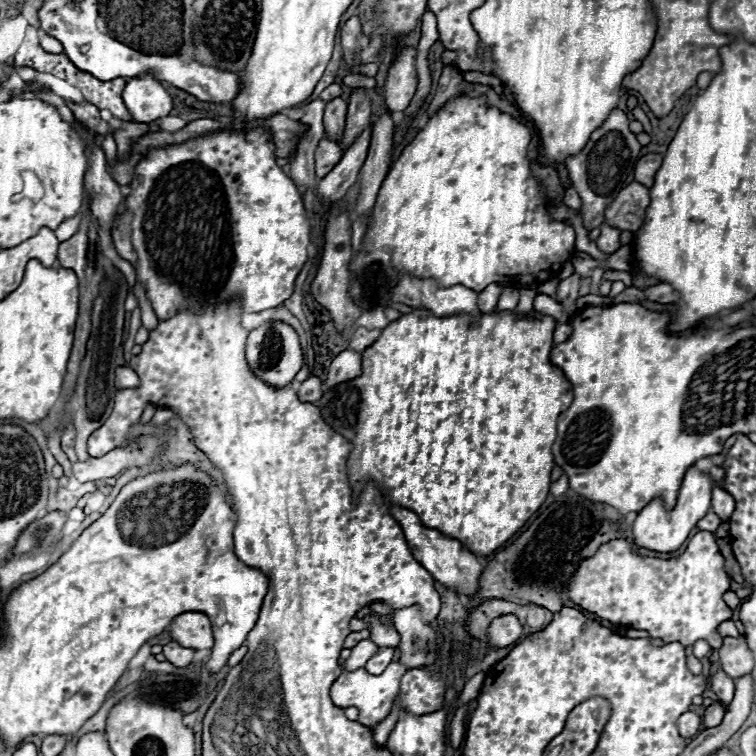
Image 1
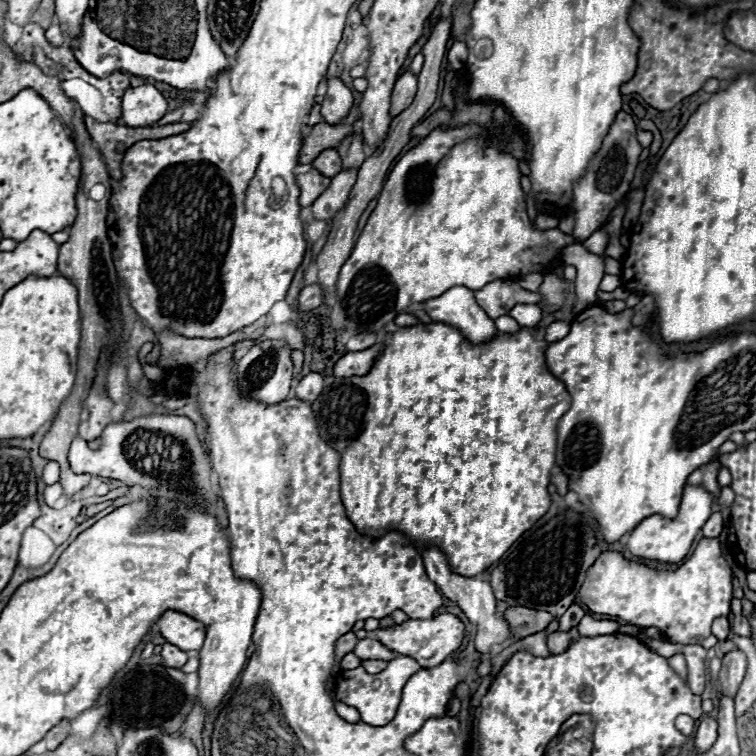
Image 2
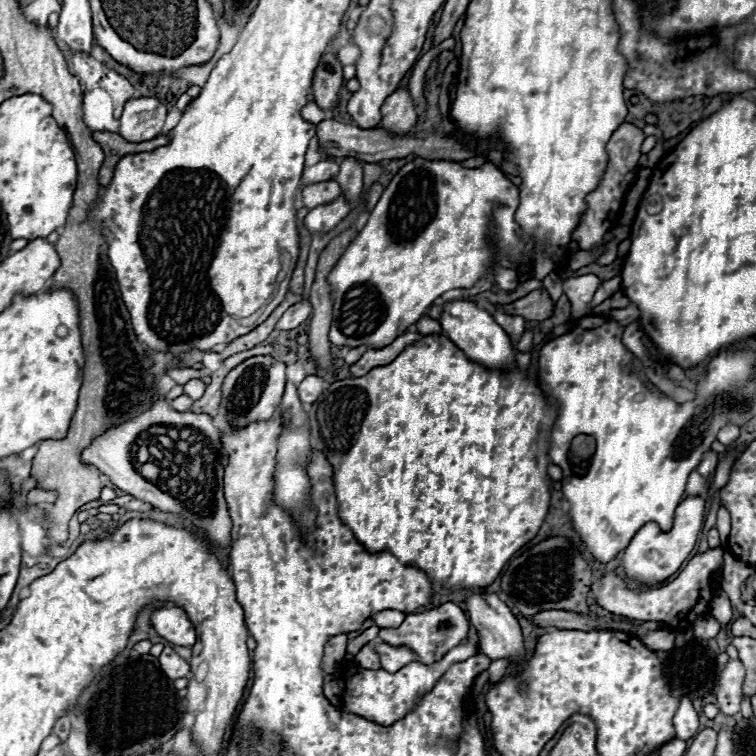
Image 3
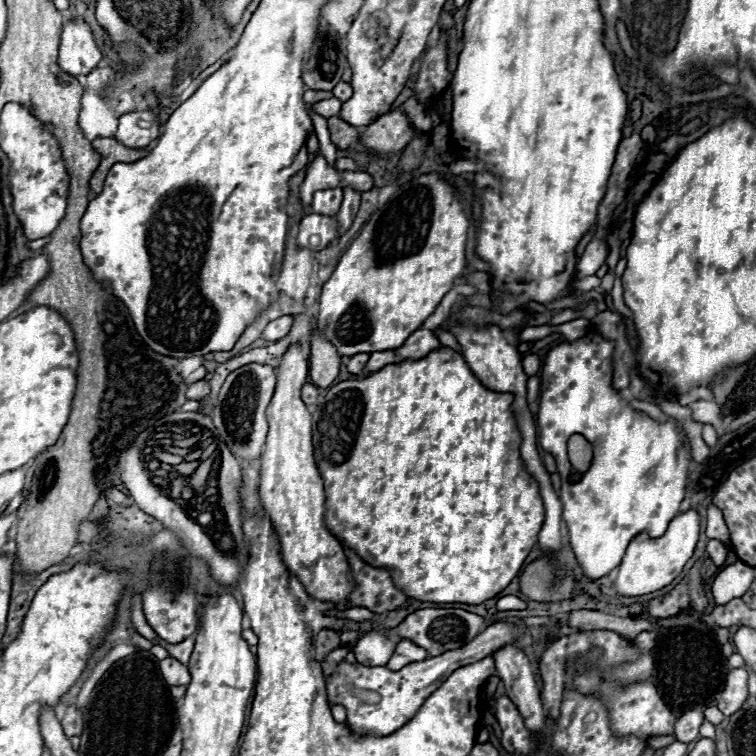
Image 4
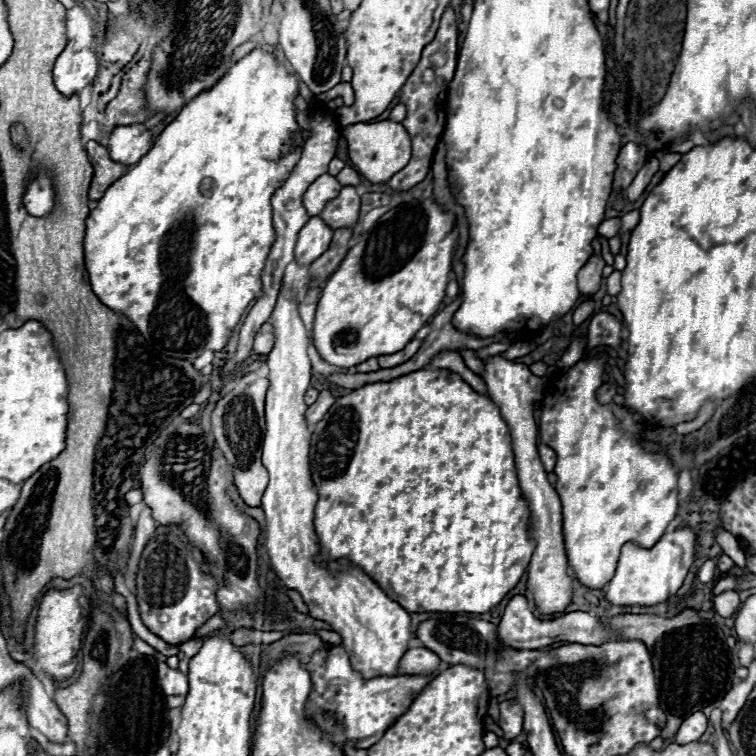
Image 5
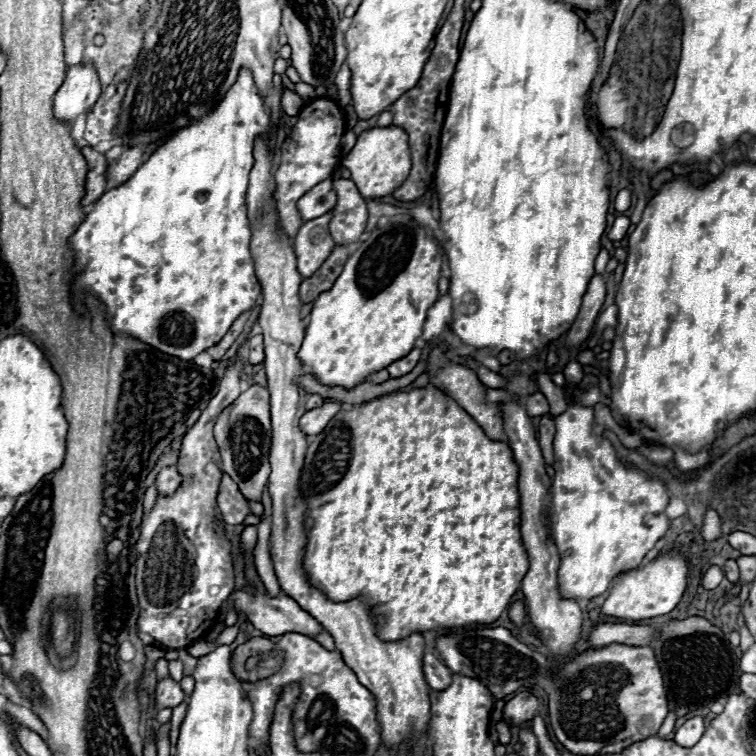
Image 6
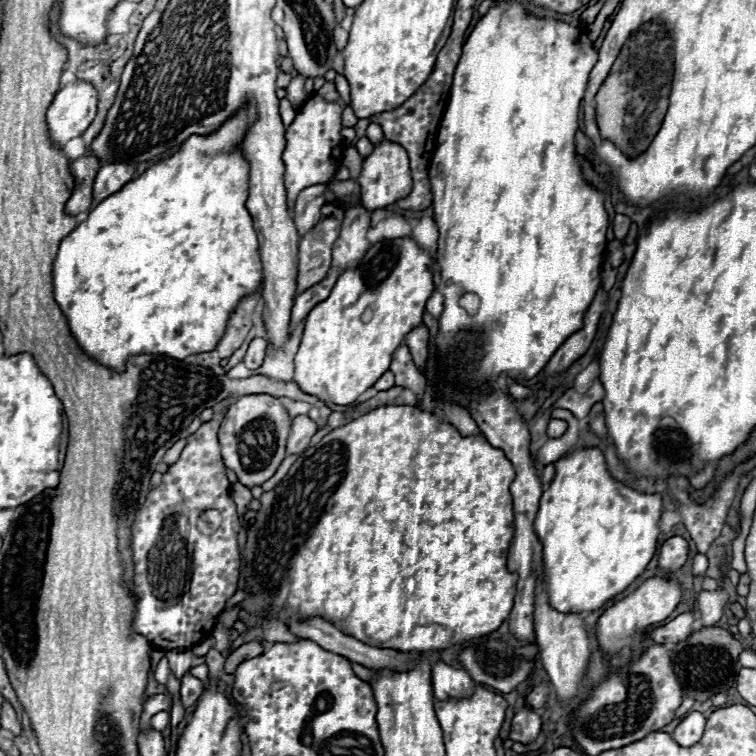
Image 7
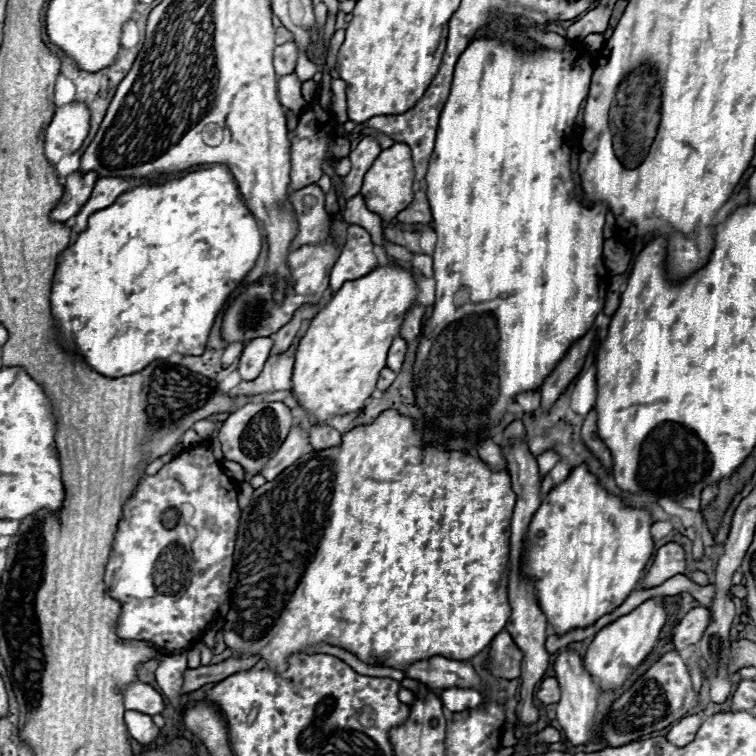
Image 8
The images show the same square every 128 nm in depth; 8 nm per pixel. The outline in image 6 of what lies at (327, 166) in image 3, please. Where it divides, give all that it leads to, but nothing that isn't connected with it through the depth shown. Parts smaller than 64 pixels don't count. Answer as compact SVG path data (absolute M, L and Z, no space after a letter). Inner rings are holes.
M324 180L310 188L300 200L298 200L298 210L304 222L314 220L328 210L332 210L336 204L336 194L332 192L332 180Z

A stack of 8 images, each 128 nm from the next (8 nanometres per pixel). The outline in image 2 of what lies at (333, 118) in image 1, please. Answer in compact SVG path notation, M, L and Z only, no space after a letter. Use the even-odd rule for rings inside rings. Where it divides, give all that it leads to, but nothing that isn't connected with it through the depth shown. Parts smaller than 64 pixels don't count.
M328 78L328 92L320 106L328 124L340 124L352 108L352 92L342 84L340 78Z

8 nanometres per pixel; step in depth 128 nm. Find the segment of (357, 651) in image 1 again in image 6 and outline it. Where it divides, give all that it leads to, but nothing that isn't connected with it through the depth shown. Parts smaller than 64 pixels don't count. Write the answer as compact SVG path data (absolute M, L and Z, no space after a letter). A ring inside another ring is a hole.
M436 654L424 656L424 676L432 690L446 690L452 684L450 668Z

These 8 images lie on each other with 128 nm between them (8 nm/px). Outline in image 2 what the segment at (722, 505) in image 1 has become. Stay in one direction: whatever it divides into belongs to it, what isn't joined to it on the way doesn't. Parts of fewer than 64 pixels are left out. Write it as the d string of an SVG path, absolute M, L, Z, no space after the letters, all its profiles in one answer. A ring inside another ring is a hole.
M718 460L708 462L708 464L706 464L706 470L704 470L704 482L702 482L702 486L704 486L704 488L710 492L710 494L714 494L716 498L720 496L720 488L718 488L718 482L716 482L718 468L720 468Z

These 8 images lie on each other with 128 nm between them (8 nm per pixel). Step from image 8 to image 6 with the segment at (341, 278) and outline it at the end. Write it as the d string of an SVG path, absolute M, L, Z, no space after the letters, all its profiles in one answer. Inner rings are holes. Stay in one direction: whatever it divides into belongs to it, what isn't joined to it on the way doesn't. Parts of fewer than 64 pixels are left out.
M334 180L336 206L330 220L330 234L336 246L356 244L366 230L368 208L354 180Z

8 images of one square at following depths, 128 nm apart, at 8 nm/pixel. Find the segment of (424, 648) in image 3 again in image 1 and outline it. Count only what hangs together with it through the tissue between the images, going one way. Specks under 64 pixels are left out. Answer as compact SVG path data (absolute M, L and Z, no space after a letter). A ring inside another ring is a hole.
M374 614L364 618L370 622L370 640L374 640L380 648L396 648L400 644L400 634L394 628L386 628Z

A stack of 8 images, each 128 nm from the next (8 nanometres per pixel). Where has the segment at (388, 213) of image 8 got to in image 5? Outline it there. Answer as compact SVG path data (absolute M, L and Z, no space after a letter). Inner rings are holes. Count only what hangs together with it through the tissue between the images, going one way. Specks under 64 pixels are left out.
M382 120L382 122L372 122L372 124L358 122L354 126L350 124L350 126L342 128L342 136L348 140L348 152L350 152L350 160L352 160L354 168L370 184L388 182L396 172L400 172L408 164L408 160L412 156L410 136L408 136L406 128L392 120Z

